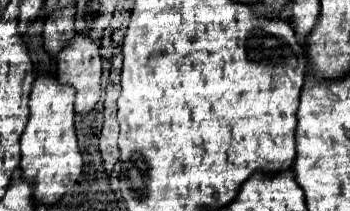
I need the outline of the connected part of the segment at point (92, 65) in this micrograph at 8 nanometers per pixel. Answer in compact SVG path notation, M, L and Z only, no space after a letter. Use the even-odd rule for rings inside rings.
M76 34L68 48L58 54L58 80L76 90L76 114L92 112L102 90L100 44L86 34Z

